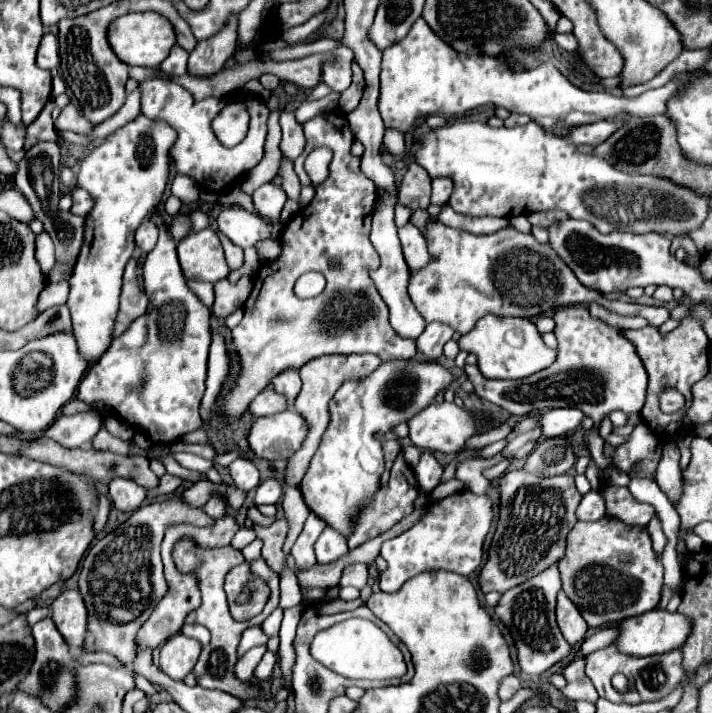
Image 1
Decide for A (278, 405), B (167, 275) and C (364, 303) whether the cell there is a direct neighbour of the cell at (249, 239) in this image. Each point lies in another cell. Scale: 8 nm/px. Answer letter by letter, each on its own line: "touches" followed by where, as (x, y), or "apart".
A: apart
B: apart
C: touches (282, 231)

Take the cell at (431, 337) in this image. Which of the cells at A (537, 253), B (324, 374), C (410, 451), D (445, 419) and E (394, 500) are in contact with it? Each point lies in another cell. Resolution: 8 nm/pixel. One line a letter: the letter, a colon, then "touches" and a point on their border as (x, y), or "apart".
A: touches (442, 323)
B: apart
C: apart
D: apart
E: apart

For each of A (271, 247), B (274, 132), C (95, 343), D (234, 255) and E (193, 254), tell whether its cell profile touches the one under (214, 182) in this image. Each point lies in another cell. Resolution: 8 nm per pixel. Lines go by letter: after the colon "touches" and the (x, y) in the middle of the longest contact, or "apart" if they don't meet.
A: apart
B: touches (264, 143)
C: touches (169, 126)
D: apart
E: apart

